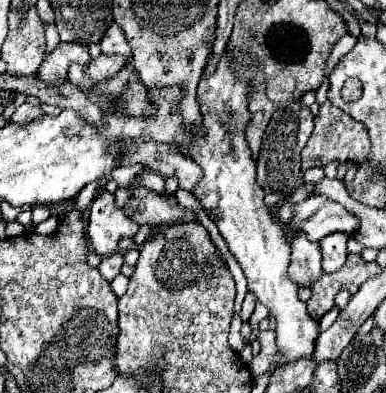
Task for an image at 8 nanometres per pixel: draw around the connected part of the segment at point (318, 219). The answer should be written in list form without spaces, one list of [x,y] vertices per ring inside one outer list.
[[[311,195],[303,203],[297,203],[293,209],[293,217],[289,221],[289,229],[293,233],[303,231],[309,241],[321,241],[331,233],[347,233],[351,235],[357,229],[357,217],[349,215],[341,205],[329,201],[327,197]]]

